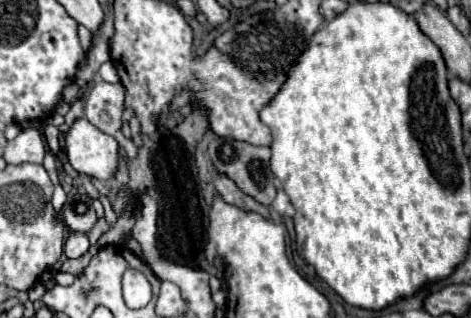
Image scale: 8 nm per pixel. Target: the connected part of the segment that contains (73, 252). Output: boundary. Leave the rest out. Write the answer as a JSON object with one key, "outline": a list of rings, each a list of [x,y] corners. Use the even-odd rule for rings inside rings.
{"outline":[[[71,233],[65,241],[63,253],[67,259],[77,259],[89,251],[89,239],[85,233]]]}

